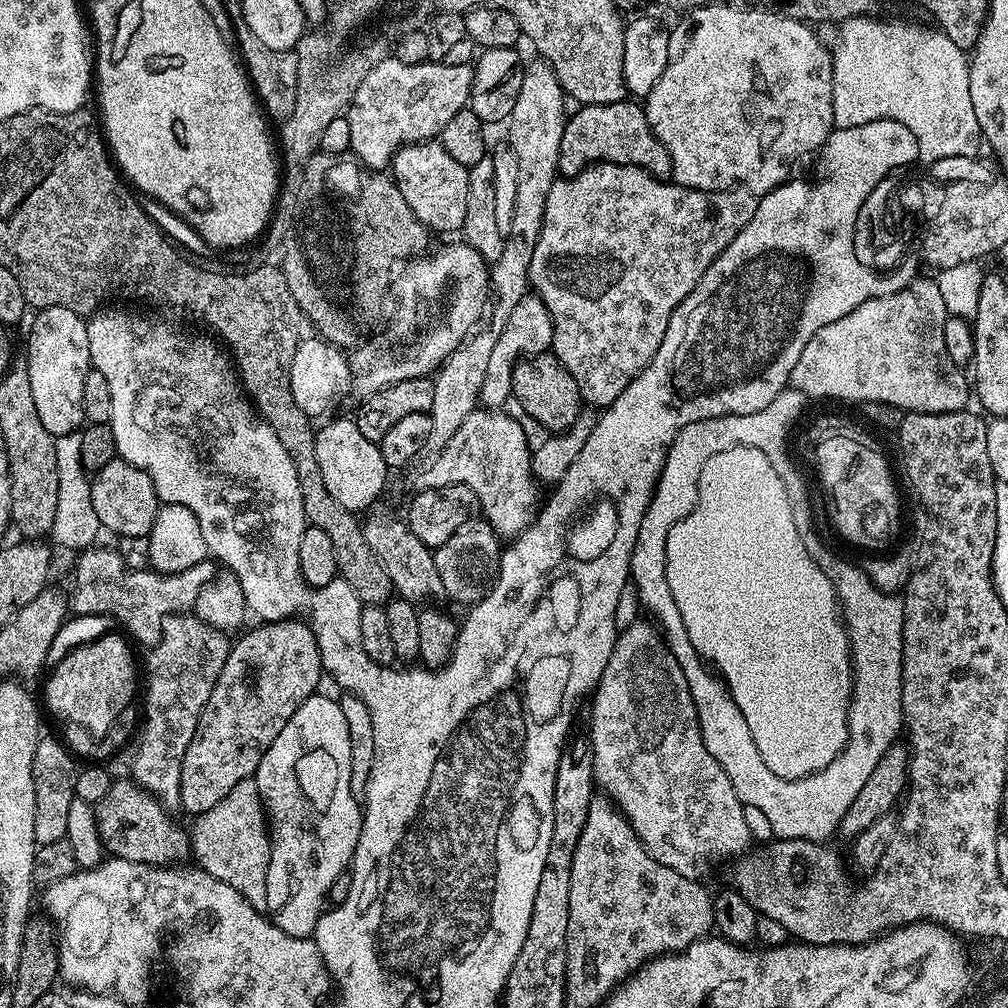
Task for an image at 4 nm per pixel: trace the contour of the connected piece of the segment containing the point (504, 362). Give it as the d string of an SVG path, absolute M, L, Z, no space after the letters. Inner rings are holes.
M529 294L518 306L514 306L511 317L504 323L498 342L494 342L494 351L490 354L490 363L486 365L486 378L482 382L479 403L488 410L500 410L512 396L512 375L517 364L525 358L547 353L552 338L552 315L546 310L539 295Z

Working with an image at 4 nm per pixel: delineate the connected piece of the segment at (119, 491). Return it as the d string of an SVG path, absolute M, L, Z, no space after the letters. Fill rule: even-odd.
M115 458L95 473L91 486L94 513L105 533L113 532L116 538L144 538L152 531L162 505L154 490L154 482L150 482L150 474L146 474L141 468L135 468L130 462Z

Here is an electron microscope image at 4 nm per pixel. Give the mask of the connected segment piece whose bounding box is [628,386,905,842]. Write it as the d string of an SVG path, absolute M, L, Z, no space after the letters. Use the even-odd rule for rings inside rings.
M791 386L784 388L766 410L758 410L758 414L742 414L741 416L719 416L717 420L699 420L696 424L686 426L674 438L674 442L668 448L668 456L664 459L664 469L660 472L660 478L656 482L656 493L652 495L650 506L642 518L642 526L638 526L638 538L634 546L634 554L630 558L630 584L640 595L640 600L657 616L658 627L664 637L665 645L669 652L674 654L678 666L684 672L686 686L690 686L690 694L694 698L694 706L698 710L698 726L702 734L702 742L706 742L706 750L718 758L718 766L726 770L738 798L746 806L758 806L766 819L770 821L773 837L781 840L814 840L827 841L831 832L835 833L840 827L846 810L850 810L850 802L858 798L858 790L866 786L870 774L878 766L878 762L897 743L896 735L901 735L905 727L904 712L900 708L900 691L902 690L902 630L904 629L904 602L899 595L882 592L875 587L870 577L863 569L850 561L843 560L840 556L828 552L826 545L820 541L816 528L812 525L812 508L808 505L808 488L804 485L802 477L796 473L792 460L788 457L788 431L792 423L804 412L806 397L803 392ZM741 444L754 450L762 450L766 458L770 458L770 466L778 470L782 482L788 491L788 501L792 503L792 517L794 526L798 526L798 534L806 546L806 550L814 558L814 562L830 578L834 586L844 622L848 630L848 646L852 650L852 699L848 705L848 744L840 751L838 758L830 762L830 766L823 768L821 772L815 772L801 780L783 780L762 762L762 754L758 754L758 746L754 746L754 738L750 738L750 726L746 726L746 718L742 718L742 710L734 702L734 698L728 693L728 687L720 679L715 671L709 670L702 663L702 657L698 650L690 642L686 634L686 626L682 626L682 614L678 614L678 606L674 606L674 598L670 594L668 585L662 579L662 573L666 570L666 538L670 530L679 522L685 520L692 513L696 505L696 499L700 493L700 475L710 462L714 454L726 450L729 446Z

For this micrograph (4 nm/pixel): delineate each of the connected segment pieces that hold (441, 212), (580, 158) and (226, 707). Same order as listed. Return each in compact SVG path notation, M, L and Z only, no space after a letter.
M438 142L405 144L398 149L390 165L390 175L395 180L406 206L414 210L418 222L436 232L459 233L466 222L466 198L468 197L468 169L462 167Z
M625 98L613 104L585 104L577 107L576 113L564 121L562 146L558 158L558 172L561 177L577 176L590 164L633 164L643 168L656 180L672 180L672 159L653 134L650 122L639 103Z
M293 618L290 620L274 620L260 622L255 625L240 641L233 643L228 649L228 657L222 666L222 674L218 674L218 682L198 718L198 726L194 730L194 738L190 738L190 746L186 746L186 754L182 758L182 780L180 782L180 808L183 811L199 814L210 810L217 802L222 802L238 782L253 779L274 738L282 734L282 726L290 722L294 710L302 706L317 691L322 677L320 667L320 651L316 635L307 622Z

